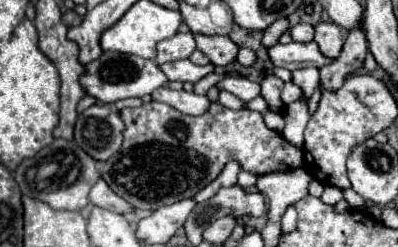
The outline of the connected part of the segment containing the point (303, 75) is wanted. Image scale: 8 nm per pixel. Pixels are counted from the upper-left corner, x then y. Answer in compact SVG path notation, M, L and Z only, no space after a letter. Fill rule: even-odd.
M315 67L295 69L291 75L293 75L291 81L303 89L305 97L309 97L313 93L313 89L319 85L319 69L315 69Z

